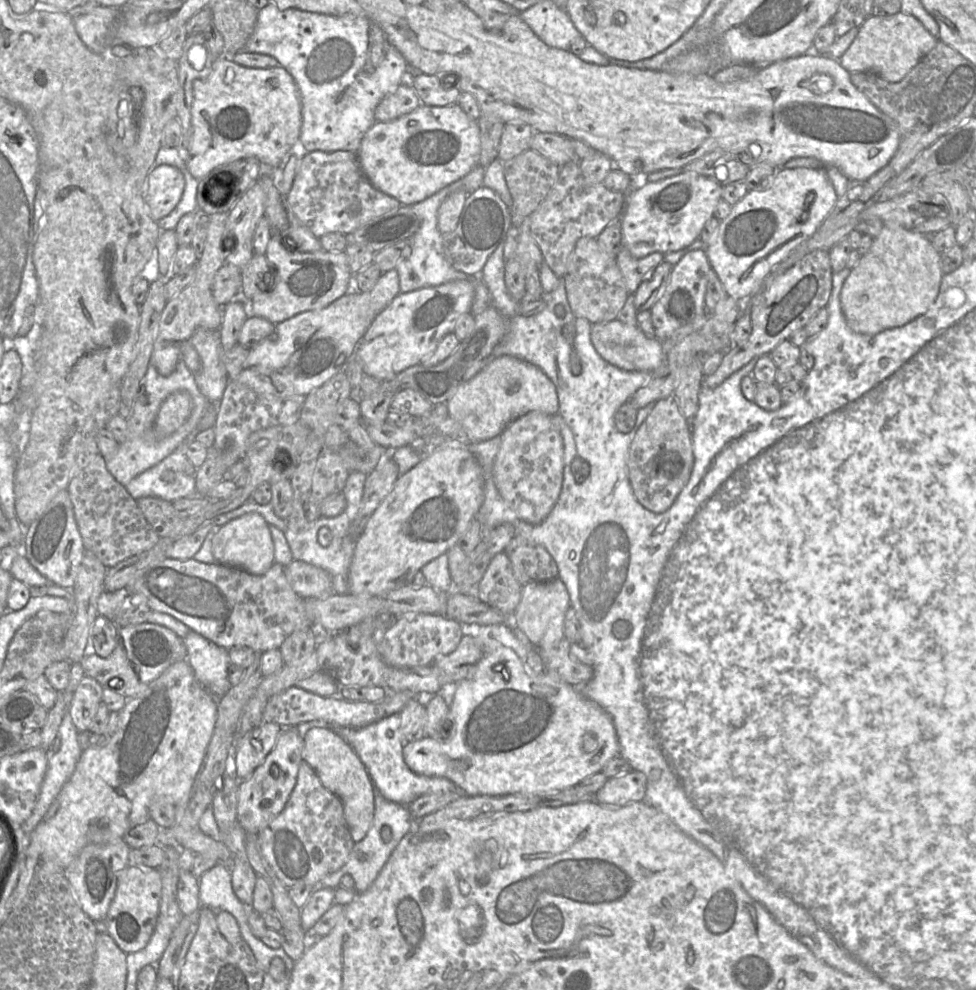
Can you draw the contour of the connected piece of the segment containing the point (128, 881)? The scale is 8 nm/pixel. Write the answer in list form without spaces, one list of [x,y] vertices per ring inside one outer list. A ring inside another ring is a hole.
[[[129,865],[119,872],[115,895],[105,918],[107,932],[126,954],[143,949],[149,942],[160,913],[162,891],[158,869],[144,869]]]

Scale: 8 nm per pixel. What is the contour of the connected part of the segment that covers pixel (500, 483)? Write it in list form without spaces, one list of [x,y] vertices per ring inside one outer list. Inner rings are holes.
[[[530,411],[510,422],[500,437],[500,448],[493,463],[497,490],[521,520],[539,524],[556,504],[563,483],[564,445],[554,417]]]

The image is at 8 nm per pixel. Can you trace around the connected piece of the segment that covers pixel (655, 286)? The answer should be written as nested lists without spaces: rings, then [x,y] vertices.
[[[664,260],[639,285],[634,293],[634,305],[637,312],[650,310],[665,291],[673,266]]]

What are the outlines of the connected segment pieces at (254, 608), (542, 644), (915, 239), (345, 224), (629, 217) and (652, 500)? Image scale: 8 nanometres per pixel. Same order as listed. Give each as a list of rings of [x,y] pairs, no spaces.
[[[167,558],[150,564],[138,571],[128,584],[131,593],[146,598],[152,611],[169,614],[219,647],[230,650],[235,646],[246,646],[254,652],[264,653],[279,649],[283,641],[294,631],[313,627],[306,608],[305,599],[294,592],[286,575],[285,567],[273,563],[263,575],[253,575],[243,569],[221,563],[206,564],[195,559],[177,560]]]
[[[558,578],[547,582],[529,582],[522,586],[520,602],[512,614],[512,625],[520,629],[536,649],[550,649],[564,637],[564,620],[570,607],[565,584]]]
[[[884,226],[843,284],[840,301],[847,325],[857,334],[877,334],[912,321],[934,303],[943,275],[941,254],[923,234]]]
[[[341,150],[334,152],[312,151],[300,155],[287,201],[297,219],[318,239],[330,232],[348,235],[368,221],[397,210],[401,206],[398,200],[371,184],[360,167],[357,152]]]
[[[683,172],[657,182],[647,182],[625,195],[625,206],[619,218],[622,247],[634,258],[655,252],[667,254],[682,250],[700,238],[706,222],[722,199],[723,185],[695,172]]]
[[[673,395],[658,400],[638,428],[627,456],[627,473],[637,501],[653,513],[667,511],[685,487],[694,464],[691,427]]]

